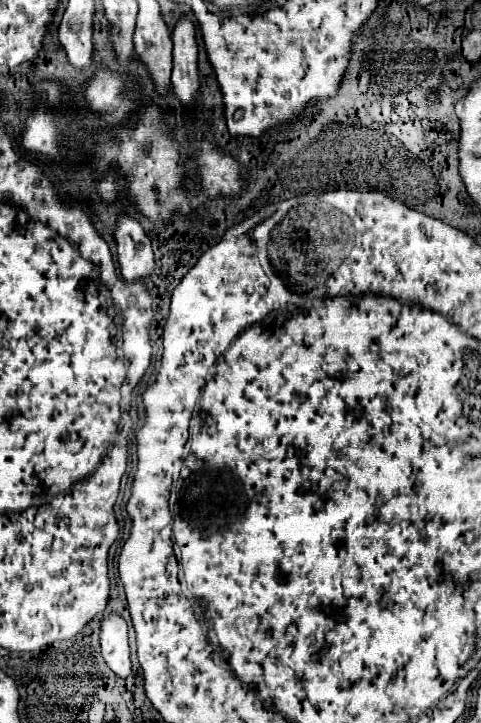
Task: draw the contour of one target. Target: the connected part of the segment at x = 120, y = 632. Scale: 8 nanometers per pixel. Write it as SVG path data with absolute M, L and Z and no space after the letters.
M111 612L101 620L101 656L107 666L121 678L131 674L131 660L129 660L129 644L127 644L127 622L117 612Z

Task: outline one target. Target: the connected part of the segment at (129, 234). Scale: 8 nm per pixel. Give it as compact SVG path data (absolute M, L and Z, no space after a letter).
M119 216L115 240L117 260L125 282L141 282L155 272L155 254L151 248L151 240L135 218Z

